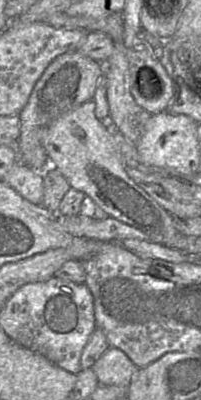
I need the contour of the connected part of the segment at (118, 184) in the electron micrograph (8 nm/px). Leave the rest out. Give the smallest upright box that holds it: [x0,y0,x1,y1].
[42,100,183,245]

